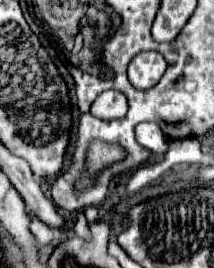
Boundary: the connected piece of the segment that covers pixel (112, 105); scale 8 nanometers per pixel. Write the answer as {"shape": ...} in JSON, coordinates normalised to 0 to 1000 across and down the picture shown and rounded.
{"shape":[[[556,336],[481,343],[425,396],[425,425],[472,448],[537,448],[593,425],[593,366]]]}

